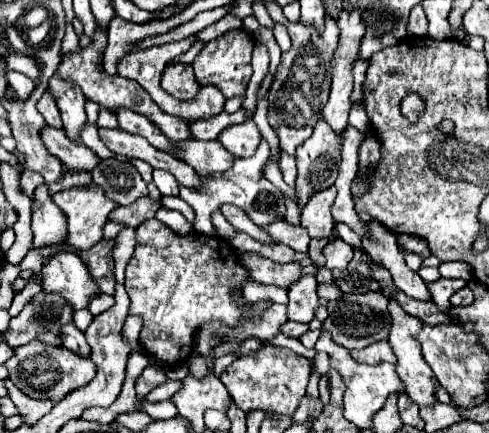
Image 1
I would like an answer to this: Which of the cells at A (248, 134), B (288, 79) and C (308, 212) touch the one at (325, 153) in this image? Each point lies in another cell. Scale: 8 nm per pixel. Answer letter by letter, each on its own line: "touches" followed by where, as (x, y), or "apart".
A: apart
B: touches (307, 138)
C: touches (315, 192)

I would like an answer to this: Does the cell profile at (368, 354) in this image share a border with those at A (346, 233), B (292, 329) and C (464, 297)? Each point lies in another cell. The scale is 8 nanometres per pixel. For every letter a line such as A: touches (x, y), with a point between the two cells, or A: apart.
A: apart
B: apart
C: apart

